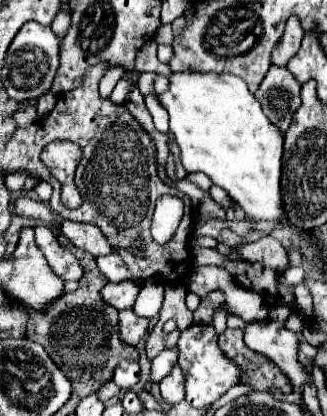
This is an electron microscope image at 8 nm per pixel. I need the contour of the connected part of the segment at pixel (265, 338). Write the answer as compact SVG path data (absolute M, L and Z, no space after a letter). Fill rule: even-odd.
M277 303L271 307L269 323L251 321L245 325L243 341L251 351L273 361L297 389L303 389L303 383L311 379L311 375L297 361L297 341L301 335L291 333L283 327L283 321L289 317L289 313L291 309L287 305Z

